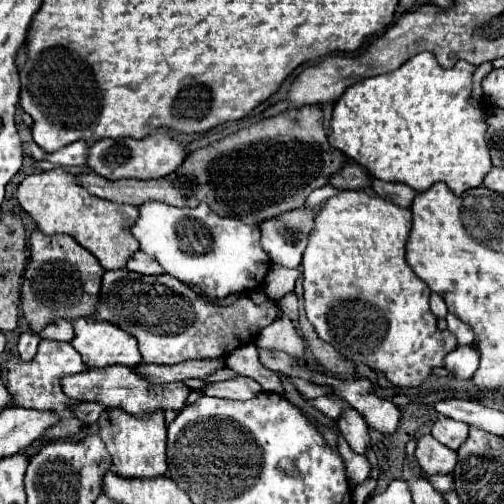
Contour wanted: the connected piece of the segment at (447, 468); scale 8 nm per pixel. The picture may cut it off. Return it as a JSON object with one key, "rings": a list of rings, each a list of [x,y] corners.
{"rings":[[[422,436],[416,444],[416,452],[414,452],[420,468],[430,476],[430,474],[446,474],[452,472],[458,456],[454,450],[448,450],[444,444],[436,442],[436,438],[432,436]]]}

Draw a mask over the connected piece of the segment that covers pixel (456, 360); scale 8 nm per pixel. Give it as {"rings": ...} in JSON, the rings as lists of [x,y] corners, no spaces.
{"rings":[[[462,346],[458,350],[452,350],[444,358],[444,368],[452,378],[468,382],[478,368],[478,352],[472,350],[472,346]]]}

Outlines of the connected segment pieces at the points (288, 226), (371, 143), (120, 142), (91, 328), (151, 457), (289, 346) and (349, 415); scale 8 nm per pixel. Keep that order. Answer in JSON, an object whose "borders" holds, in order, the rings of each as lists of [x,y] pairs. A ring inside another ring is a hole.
{"borders":[[[[292,210],[286,214],[280,214],[272,220],[266,220],[260,224],[260,232],[262,232],[262,248],[264,252],[270,256],[270,262],[276,266],[284,266],[284,268],[298,268],[302,262],[302,254],[308,242],[308,234],[312,230],[312,220],[316,216],[318,210]]],[[[420,52],[388,74],[360,80],[358,84],[350,86],[334,104],[328,134],[330,146],[342,150],[348,158],[368,168],[374,178],[404,182],[418,192],[428,190],[434,182],[446,182],[448,188],[458,196],[480,186],[492,168],[492,162],[488,144],[484,142],[484,132],[488,128],[486,108],[482,102],[472,100],[472,76],[476,68],[478,66],[460,60],[454,64],[454,68],[444,70],[432,52]]],[[[156,130],[154,134],[150,134],[142,140],[136,140],[136,138],[98,140],[88,150],[88,166],[96,174],[100,174],[104,178],[112,178],[112,180],[120,180],[120,178],[152,180],[152,178],[162,178],[162,176],[168,176],[170,172],[174,172],[184,162],[186,156],[188,156],[188,152],[186,152],[182,142],[170,138],[162,130]]],[[[76,318],[72,320],[72,324],[74,338],[70,344],[80,352],[88,368],[104,368],[112,364],[134,368],[142,362],[136,338],[120,330],[118,326],[110,322],[96,322],[90,318]]],[[[104,410],[98,418],[98,432],[114,460],[114,472],[122,478],[158,478],[166,474],[166,424],[164,412],[146,418],[128,416],[124,410]]],[[[280,316],[280,318],[276,318],[276,322],[266,326],[260,332],[256,346],[260,350],[286,352],[296,360],[300,360],[304,356],[304,340],[298,336],[292,320],[286,316]]],[[[344,402],[342,414],[336,420],[340,432],[344,434],[344,438],[348,440],[350,448],[356,454],[364,454],[364,450],[370,446],[370,438],[368,438],[368,424],[364,422],[364,418],[350,406]]]]}

